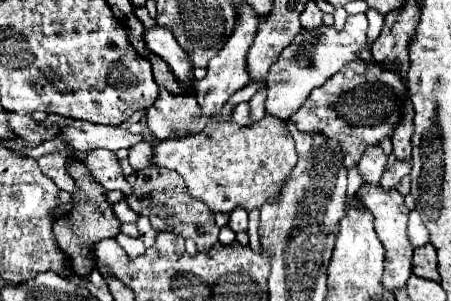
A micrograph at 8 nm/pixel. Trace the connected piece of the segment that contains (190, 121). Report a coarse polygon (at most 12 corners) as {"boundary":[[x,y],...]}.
{"boundary":[[162,88],[146,122],[158,140],[186,138],[208,122],[188,92]]}

